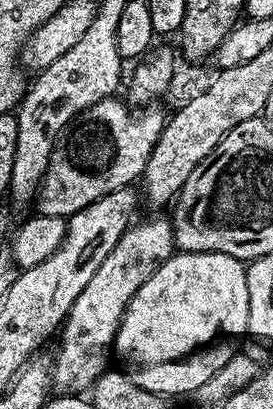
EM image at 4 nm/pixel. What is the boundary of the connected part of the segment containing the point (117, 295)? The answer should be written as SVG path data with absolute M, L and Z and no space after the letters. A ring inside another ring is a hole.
M170 217L151 218L148 222L138 222L128 226L121 236L121 240L117 240L113 252L109 252L109 256L105 256L101 268L97 268L95 275L89 279L89 284L85 284L81 296L77 296L77 300L73 300L73 308L69 308L67 318L58 331L57 338L60 338L63 343L60 344L59 351L53 354L51 384L62 393L84 393L108 370L110 362L107 361L113 358L117 328L121 324L129 300L133 300L137 288L141 288L141 284L145 284L145 280L149 280L149 276L153 276L153 272L157 272L157 268L161 268L161 264L165 264L165 260L169 260L172 254L176 253L175 227Z

